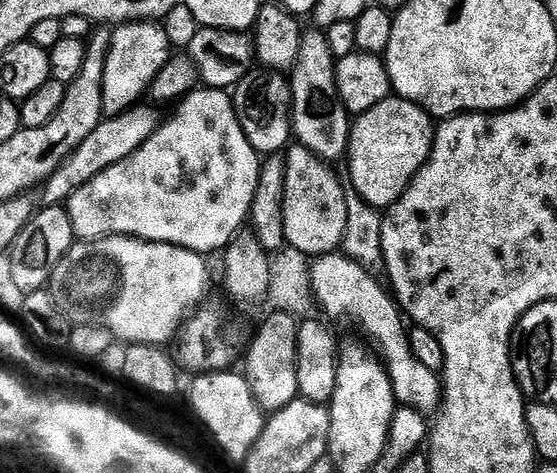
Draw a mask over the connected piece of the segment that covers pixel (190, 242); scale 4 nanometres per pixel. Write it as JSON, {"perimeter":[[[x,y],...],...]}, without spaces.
{"perimeter":[[[198,89],[186,95],[180,100],[177,112],[173,116],[166,118],[161,123],[154,135],[147,140],[141,148],[135,149],[129,157],[118,164],[111,165],[104,169],[93,180],[87,181],[85,185],[74,190],[67,200],[67,210],[71,217],[73,234],[81,241],[96,241],[99,239],[110,239],[116,235],[126,235],[129,239],[142,239],[147,243],[166,243],[182,247],[188,251],[198,253],[210,253],[209,251],[224,252],[225,248],[237,238],[241,227],[246,226],[247,220],[252,216],[253,204],[258,202],[257,190],[261,187],[261,159],[262,156],[255,150],[252,139],[248,139],[243,133],[241,122],[237,116],[237,106],[233,104],[233,96],[225,89]]]}

